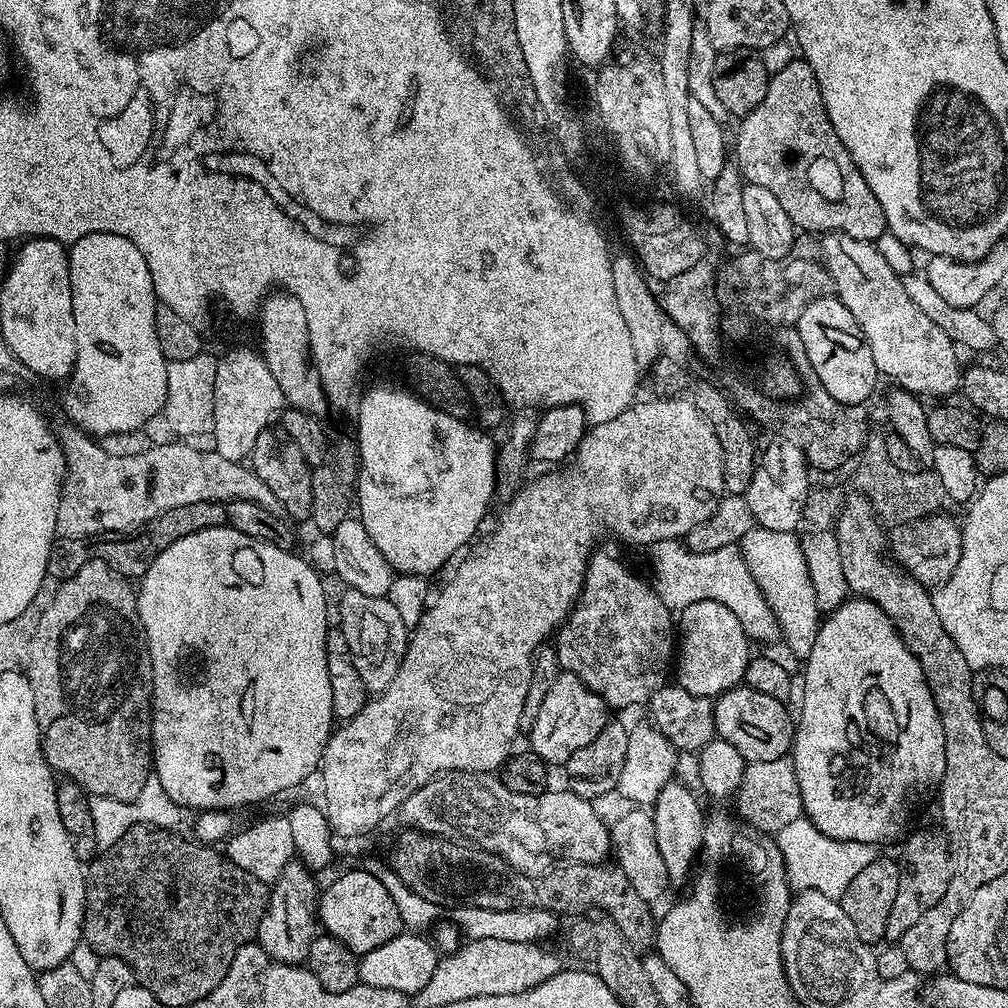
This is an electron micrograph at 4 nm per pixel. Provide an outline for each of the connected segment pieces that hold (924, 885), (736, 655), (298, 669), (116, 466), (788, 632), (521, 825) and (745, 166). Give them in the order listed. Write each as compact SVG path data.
M939 827L936 828L920 828L916 833L913 831L899 845L898 894L894 898L894 910L890 910L890 922L886 922L889 941L898 942L902 934L906 934L906 930L910 930L910 926L914 926L914 922L918 922L918 918L930 910L930 906L935 906L941 900L942 894L946 894L946 886L950 886L954 861L947 835Z
M710 599L691 603L681 609L678 616L675 683L696 697L715 699L743 681L746 666L752 657L750 647L752 644L745 633L743 621L735 618L732 610Z
M211 528L210 530L198 530L198 534L186 534L186 538L178 538L178 542L170 542L166 550L162 550L154 558L150 570L142 577L138 584L138 595L136 605L140 615L140 625L144 627L144 640L148 644L148 657L152 663L152 763L154 765L154 775L158 782L162 782L162 787L166 789L166 794L174 798L174 802L180 805L181 809L196 808L197 813L201 812L227 812L244 808L247 804L260 804L263 800L268 800L271 796L276 796L279 792L288 792L295 784L300 784L308 775L315 773L319 769L324 758L324 747L328 737L334 731L334 717L332 715L332 699L330 698L330 674L326 670L326 638L330 621L328 621L328 600L324 597L324 584L321 573L312 567L311 563L303 555L295 556L295 551L287 548L279 548L270 542L262 542L258 538L250 538L238 530L229 528Z
M76 426L67 427L58 432L66 471L58 502L57 537L131 534L158 518L158 514L194 502L224 504L230 500L245 500L263 508L277 507L274 490L258 478L252 467L222 458L215 450L203 452L200 448L191 448L188 442L172 442L176 444L156 444L133 456L111 456L95 444L97 441L89 433Z
M753 526L746 530L738 547L744 555L746 566L750 568L750 574L754 574L754 582L758 582L758 590L762 590L770 610L776 616L782 641L784 640L785 646L797 656L797 661L803 662L807 660L814 646L822 613L816 605L815 594L806 590L806 571L800 539L796 532L766 530Z
M445 772L432 777L430 782L426 782L426 786L422 786L418 790L414 790L414 794L410 794L410 798L402 801L398 809L398 816L405 820L409 829L417 832L427 832L429 836L443 836L445 838L459 838L461 841L467 842L483 851L491 852L492 855L500 857L509 869L515 870L517 873L526 876L540 876L548 869L557 867L561 862L569 864L598 864L609 859L612 852L612 838L610 835L609 825L604 824L604 820L595 812L593 801L586 800L584 797L574 794L571 791L566 793L550 793L544 791L538 796L527 796L526 794L516 794L508 790L503 782L500 781L499 775L489 774L487 772Z
M803 58L794 59L778 73L769 75L766 98L739 121L736 144L734 140L734 163L747 183L762 186L778 198L782 210L790 214L797 229L809 234L845 232L850 238L879 241L879 236L888 232L886 214L834 130L822 102L823 93L818 78L814 78L814 70Z

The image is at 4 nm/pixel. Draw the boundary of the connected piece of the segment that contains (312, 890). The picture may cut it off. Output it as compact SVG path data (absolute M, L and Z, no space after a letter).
M293 862L282 870L282 874L277 878L276 883L271 885L268 905L262 914L262 922L256 931L256 940L262 950L272 960L277 960L283 964L303 965L310 954L310 942L318 934L318 887L313 869L307 868L303 862Z

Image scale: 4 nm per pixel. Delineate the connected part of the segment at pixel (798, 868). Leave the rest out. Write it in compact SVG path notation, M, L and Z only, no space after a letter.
M801 818L782 826L774 833L774 839L788 875L788 887L796 892L818 890L826 898L839 900L846 894L846 886L865 866L870 866L878 858L877 845L866 842L846 842L822 834L807 818Z

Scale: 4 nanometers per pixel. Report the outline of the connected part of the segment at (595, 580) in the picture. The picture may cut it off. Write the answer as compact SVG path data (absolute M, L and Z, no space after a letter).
M593 551L589 556L584 588L576 599L576 607L555 633L556 660L563 671L573 672L609 709L647 705L670 676L670 665L674 660L674 616L662 598L658 598L651 583L643 584L622 561L600 551Z

